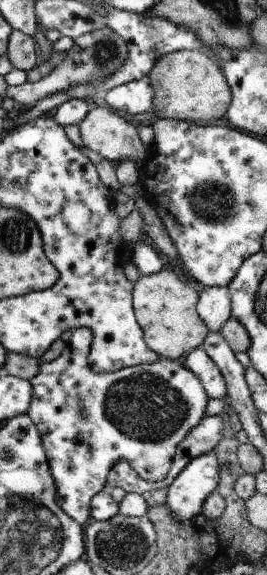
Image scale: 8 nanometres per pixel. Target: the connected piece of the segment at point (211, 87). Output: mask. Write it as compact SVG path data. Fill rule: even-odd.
M179 50L159 60L147 80L154 87L153 111L156 119L169 118L194 123L211 123L226 117L231 102L229 81L225 81L219 64L208 53ZM159 117L159 118L158 118Z

